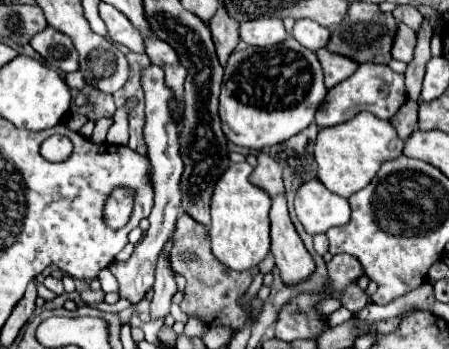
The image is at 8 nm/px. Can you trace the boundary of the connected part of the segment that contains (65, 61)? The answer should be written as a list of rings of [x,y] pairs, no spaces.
[[[47,27],[45,31],[37,33],[31,39],[31,47],[53,67],[53,69],[61,69],[61,71],[77,71],[79,69],[79,59],[77,59],[77,49],[73,47],[73,41],[53,29]]]

